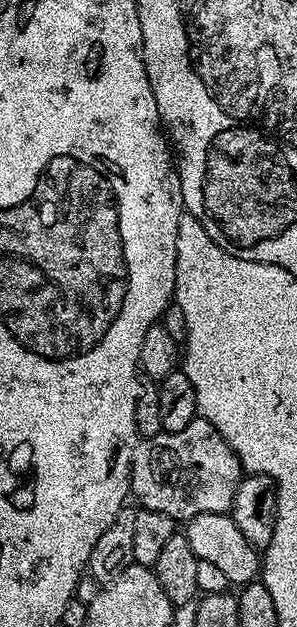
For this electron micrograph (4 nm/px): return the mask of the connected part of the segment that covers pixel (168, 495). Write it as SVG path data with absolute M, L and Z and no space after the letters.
M196 419L185 431L160 431L136 444L131 460L131 493L142 508L161 511L176 523L186 523L202 513L227 513L244 476L239 456L225 443L217 427Z

